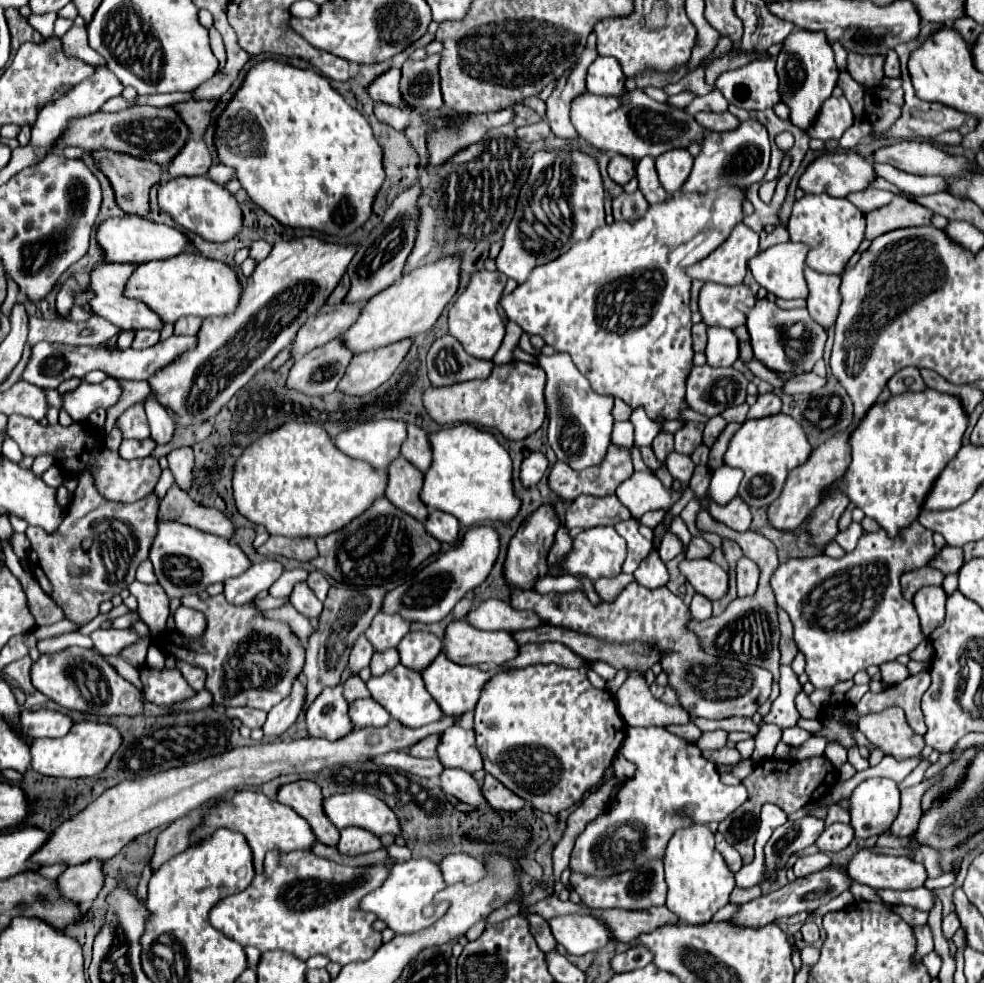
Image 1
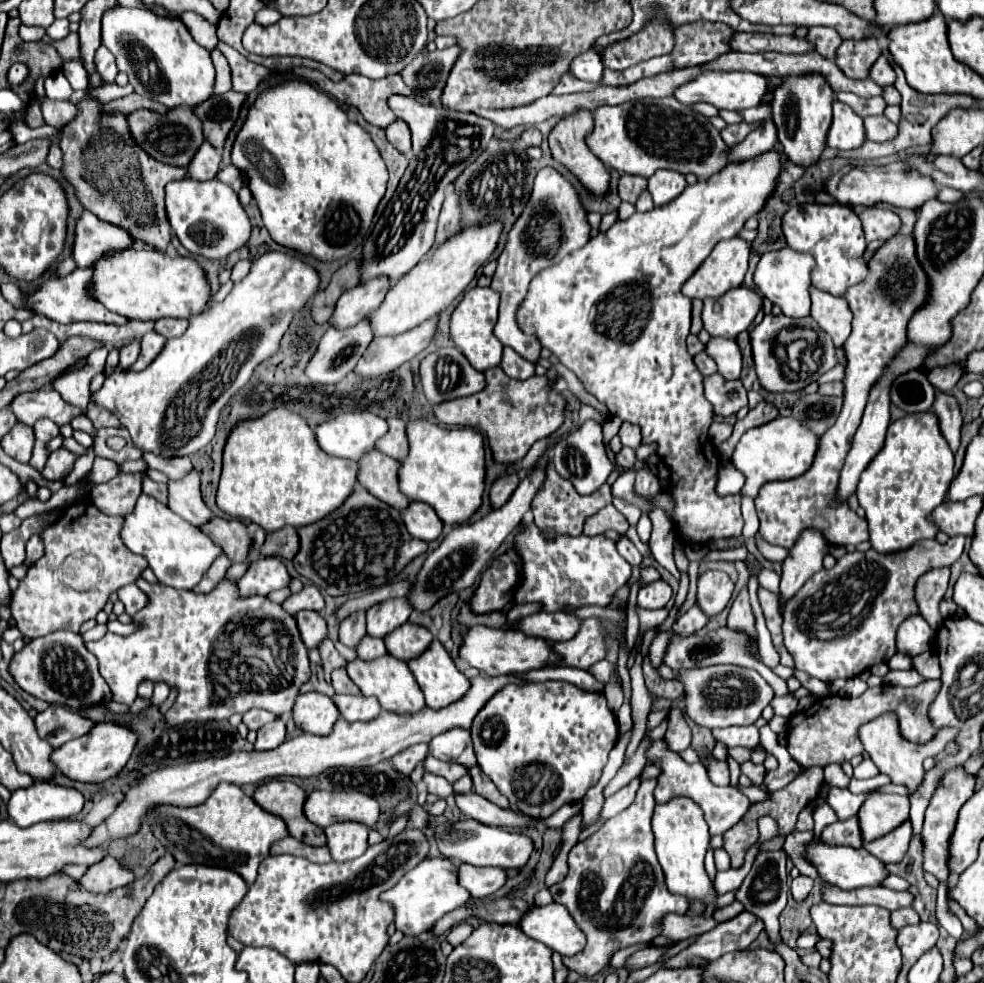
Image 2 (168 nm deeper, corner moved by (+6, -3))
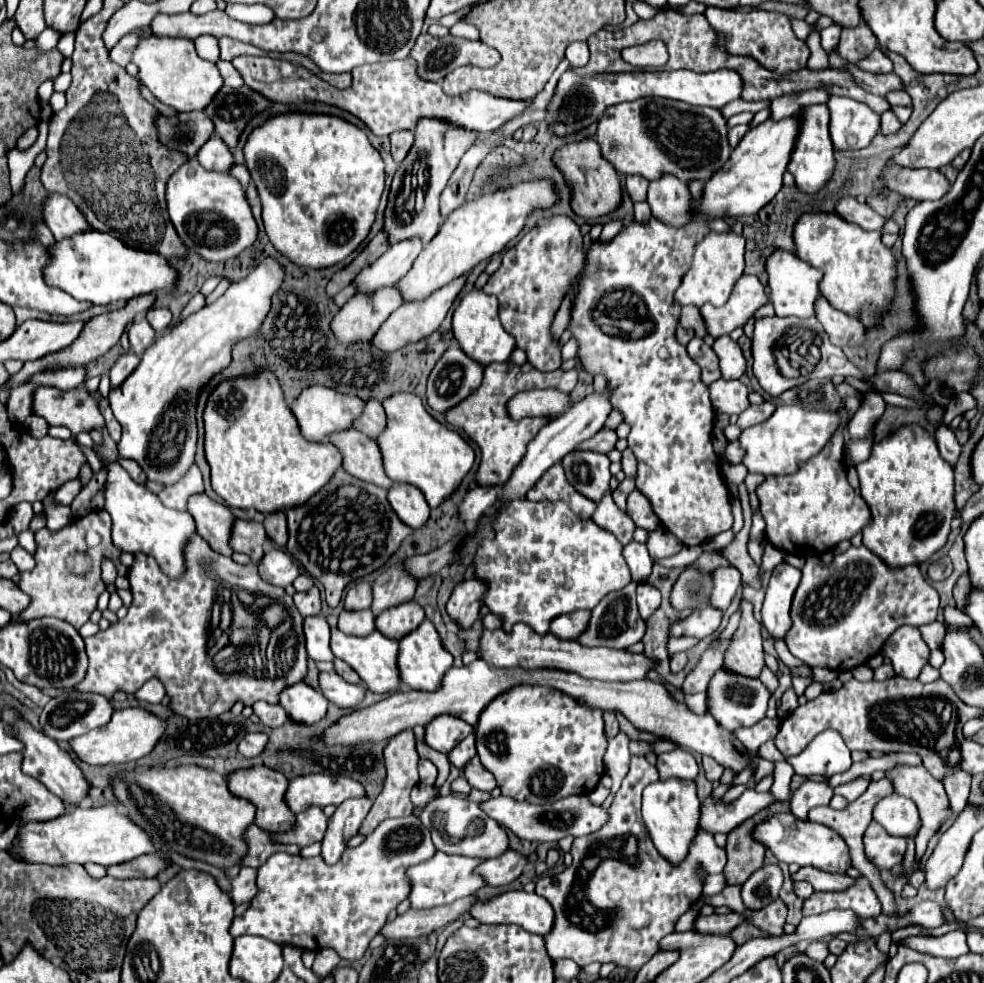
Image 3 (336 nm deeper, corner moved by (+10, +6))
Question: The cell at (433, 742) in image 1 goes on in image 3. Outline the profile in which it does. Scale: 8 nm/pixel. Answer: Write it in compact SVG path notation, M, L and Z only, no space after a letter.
M412 729L400 731L398 735L394 735L388 745L384 747L384 765L386 765L386 779L384 779L384 789L382 793L376 797L374 807L370 809L368 817L364 819L364 823L360 825L358 833L360 835L370 835L374 831L374 827L378 827L384 819L390 817L406 817L412 813L414 805L410 801L410 791L414 785L418 785L418 753L416 753L416 745L414 745L414 733Z

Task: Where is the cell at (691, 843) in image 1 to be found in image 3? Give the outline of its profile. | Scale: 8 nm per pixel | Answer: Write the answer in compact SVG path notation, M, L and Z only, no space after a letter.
M676 777L650 783L644 789L644 797L642 797L642 817L658 851L670 863L680 863L688 853L690 841L696 833L698 817L700 817L700 801L696 795L696 783L690 779L676 779Z

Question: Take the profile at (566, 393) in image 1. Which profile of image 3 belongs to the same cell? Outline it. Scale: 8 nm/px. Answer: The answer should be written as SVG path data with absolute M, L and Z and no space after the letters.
M568 453L562 459L568 481L578 493L598 503L610 491L610 459L600 453Z

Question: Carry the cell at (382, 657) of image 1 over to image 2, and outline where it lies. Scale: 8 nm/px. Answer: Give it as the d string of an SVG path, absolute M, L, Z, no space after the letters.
M370 636L362 638L362 642L358 644L356 652L358 652L358 658L360 658L360 660L366 660L366 662L376 660L376 658L388 654L388 652L386 652L386 646L384 646L384 640L380 640L380 638L370 638Z

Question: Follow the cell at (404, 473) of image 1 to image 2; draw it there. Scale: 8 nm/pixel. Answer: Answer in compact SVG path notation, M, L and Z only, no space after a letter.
M370 450L366 458L362 458L358 482L378 500L390 504L396 510L406 510L410 500L398 490L398 460Z

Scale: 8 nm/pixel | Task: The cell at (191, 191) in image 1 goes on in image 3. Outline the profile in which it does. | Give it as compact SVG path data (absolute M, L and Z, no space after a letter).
M188 161L170 177L166 201L170 221L174 223L182 243L206 261L234 259L258 237L258 227L246 201L244 187L230 173L208 171L198 161L196 169L192 169Z

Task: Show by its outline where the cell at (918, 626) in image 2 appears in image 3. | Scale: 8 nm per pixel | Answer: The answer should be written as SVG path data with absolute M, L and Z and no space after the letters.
M910 625L896 629L882 647L882 653L892 661L896 675L906 679L918 679L930 657L930 649L924 645L920 631Z

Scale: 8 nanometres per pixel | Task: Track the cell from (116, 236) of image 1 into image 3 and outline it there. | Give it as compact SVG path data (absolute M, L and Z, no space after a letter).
M50 193L46 197L42 219L56 239L64 239L72 233L88 229L86 219L82 217L82 213L78 213L78 207L66 195L60 193Z

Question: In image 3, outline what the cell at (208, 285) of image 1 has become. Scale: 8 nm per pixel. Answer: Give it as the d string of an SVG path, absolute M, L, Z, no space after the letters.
M92 229L56 241L48 253L50 265L46 265L42 271L46 285L58 287L74 299L94 305L106 305L118 299L128 301L138 295L158 293L160 289L170 289L176 283L176 271L162 255L128 249L122 245L122 241Z

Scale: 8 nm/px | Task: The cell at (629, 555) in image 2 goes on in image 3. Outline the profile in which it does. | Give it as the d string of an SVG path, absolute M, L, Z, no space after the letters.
M632 541L630 545L624 547L624 559L626 559L628 567L630 567L632 581L634 583L646 583L650 573L652 573L652 565L654 565L650 555L648 555L646 545Z

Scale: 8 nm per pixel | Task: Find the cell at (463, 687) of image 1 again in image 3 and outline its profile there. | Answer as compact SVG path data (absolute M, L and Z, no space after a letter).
M424 619L418 629L408 633L400 639L400 651L398 651L398 671L400 681L410 689L422 689L422 691L436 691L444 673L452 667L452 655L442 647L440 635L432 621Z

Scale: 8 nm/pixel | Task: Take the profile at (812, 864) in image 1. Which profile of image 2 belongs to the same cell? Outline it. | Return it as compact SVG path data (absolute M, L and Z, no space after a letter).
M800 874L800 876L796 876L796 878L792 880L792 884L790 884L794 898L796 898L798 902L802 902L802 900L808 896L808 892L812 890L812 884L814 884L814 880L812 880L812 878L802 876L802 874Z

